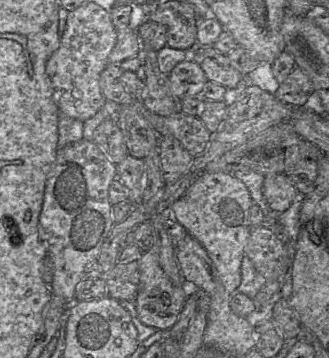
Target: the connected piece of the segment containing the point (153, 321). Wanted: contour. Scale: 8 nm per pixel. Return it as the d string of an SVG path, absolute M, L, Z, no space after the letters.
M156 251L143 253L139 260L140 283L136 298L139 320L146 326L159 330L170 330L177 322L187 298L192 294L191 285L174 284L163 271Z

